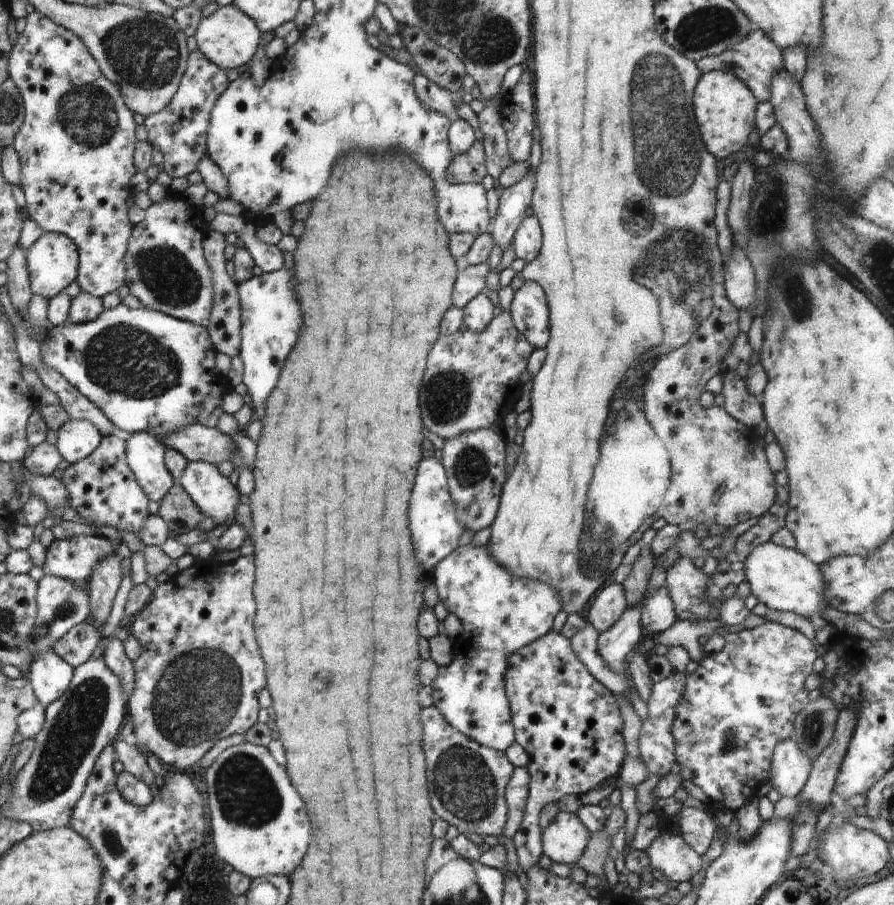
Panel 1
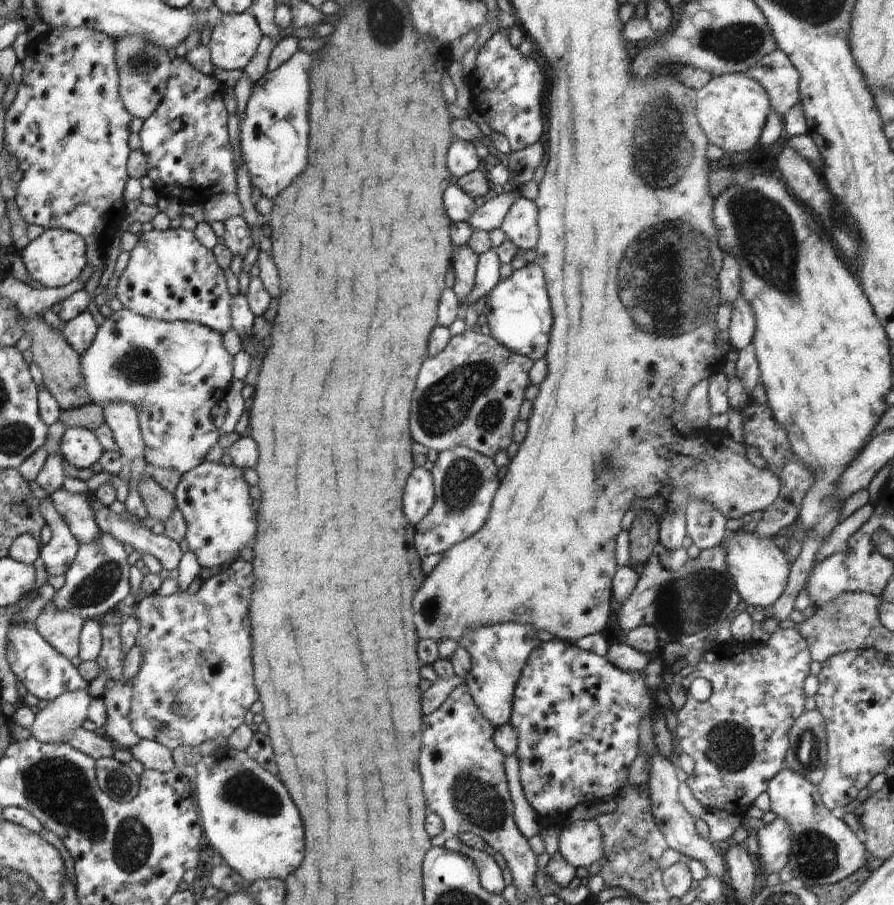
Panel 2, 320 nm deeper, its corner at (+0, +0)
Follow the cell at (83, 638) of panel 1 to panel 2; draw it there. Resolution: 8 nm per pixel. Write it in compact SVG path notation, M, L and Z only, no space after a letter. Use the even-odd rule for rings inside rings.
M52 601L48 602L44 608L46 610L40 612L40 616L34 622L37 632L62 656L72 661L72 658L79 654L80 634L85 622L72 612L56 608Z

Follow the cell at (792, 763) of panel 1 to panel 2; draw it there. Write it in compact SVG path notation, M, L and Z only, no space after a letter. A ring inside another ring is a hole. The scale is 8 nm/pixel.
M784 766L767 788L771 812L790 824L792 848L788 856L788 870L808 888L815 885L830 885L852 876L858 868L867 865L866 846L860 834L855 834L842 819L836 818L822 803L816 785L808 778Z

